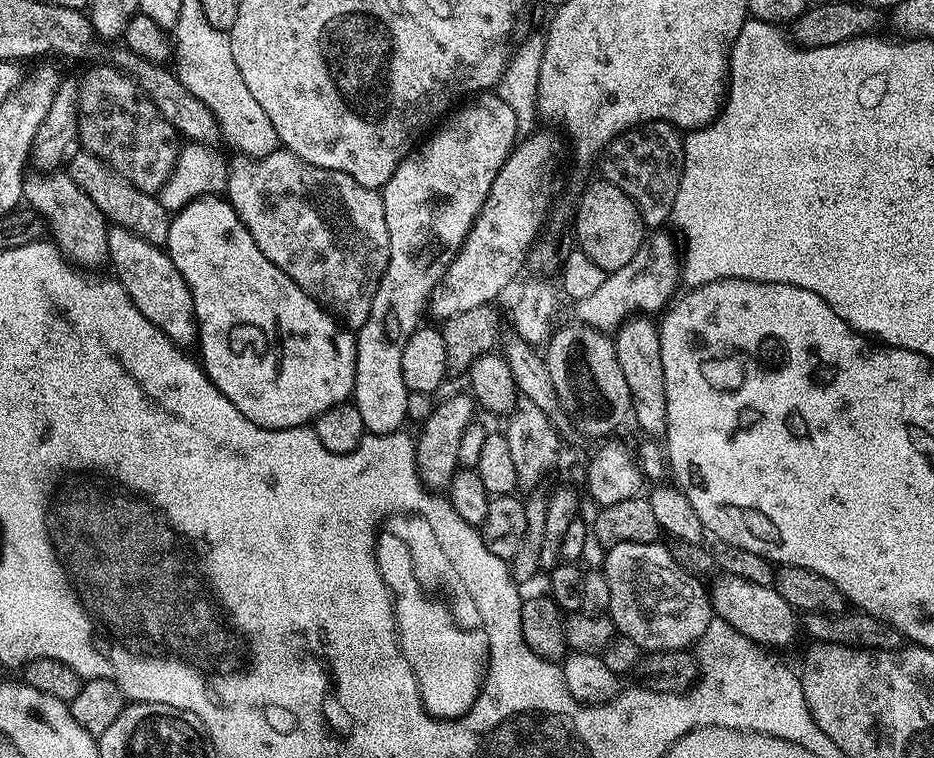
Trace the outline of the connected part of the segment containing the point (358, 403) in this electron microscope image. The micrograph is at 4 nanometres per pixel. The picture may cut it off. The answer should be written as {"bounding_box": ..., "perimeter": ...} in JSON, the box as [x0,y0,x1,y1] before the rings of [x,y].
{"bounding_box":[352,90,517,436],"perimeter":[[[485,90],[461,103],[423,143],[407,153],[384,184],[390,262],[374,293],[370,318],[355,333],[356,377],[352,387],[356,409],[371,435],[385,436],[405,427],[409,391],[402,382],[402,350],[410,334],[421,327],[420,314],[434,286],[466,238],[498,170],[517,143],[514,110],[495,91]]]}

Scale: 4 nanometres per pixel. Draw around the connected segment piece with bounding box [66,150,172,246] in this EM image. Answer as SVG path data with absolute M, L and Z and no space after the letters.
M83 150L68 160L66 175L74 182L78 182L78 186L82 186L86 194L90 194L94 206L98 206L98 210L102 210L104 217L115 227L125 228L151 244L167 245L168 231L172 225L170 212L156 201L157 197L153 193L138 190L126 178L119 176L111 166Z

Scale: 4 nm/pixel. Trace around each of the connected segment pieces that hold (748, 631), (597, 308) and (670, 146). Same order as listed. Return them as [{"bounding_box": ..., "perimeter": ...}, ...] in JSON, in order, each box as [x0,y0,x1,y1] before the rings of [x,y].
[{"bounding_box":[710,574,798,644],"perimeter":[[[727,574],[717,575],[717,580],[710,584],[710,599],[715,619],[725,620],[738,634],[750,638],[756,644],[788,644],[798,632],[798,616],[778,594],[775,587],[758,586],[758,582],[746,582],[746,578],[738,578]]]},{"bounding_box":[575,230,682,334],"perimeter":[[[664,230],[653,231],[645,239],[638,254],[634,254],[634,258],[630,258],[630,262],[626,262],[622,270],[608,273],[606,282],[602,282],[601,288],[595,294],[575,301],[575,319],[591,328],[599,328],[605,334],[611,333],[637,314],[663,313],[677,295],[676,283],[679,285],[681,280],[682,260],[678,255],[677,241],[675,244]]]},{"bounding_box":[602,120,684,230],"perimeter":[[[652,120],[649,124],[629,128],[609,142],[602,153],[603,160],[603,179],[618,186],[618,190],[635,202],[649,229],[656,230],[669,223],[684,169],[684,136],[681,129],[664,120]]]}]

